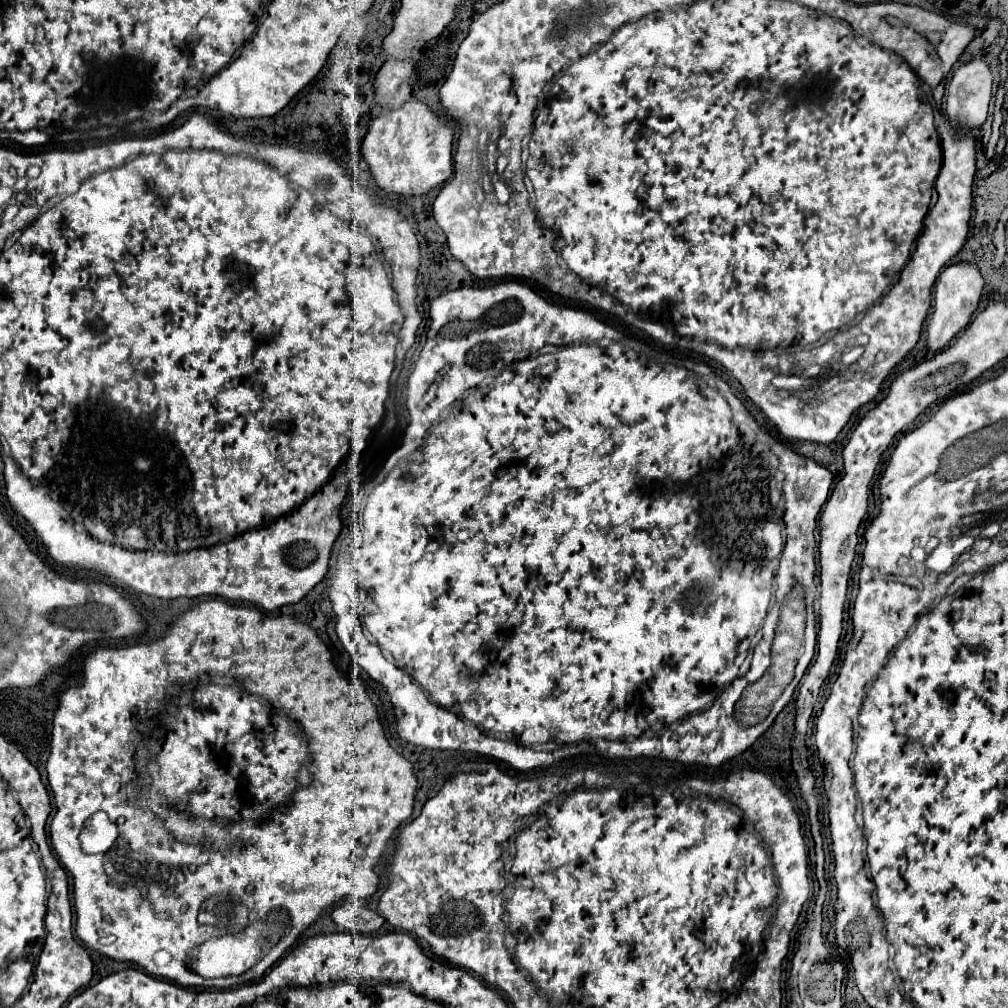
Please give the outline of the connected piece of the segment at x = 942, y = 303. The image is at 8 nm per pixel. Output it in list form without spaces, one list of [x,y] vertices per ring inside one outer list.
[[[960,261],[958,265],[950,265],[942,271],[942,275],[938,277],[938,283],[936,283],[932,319],[928,321],[928,329],[926,329],[926,341],[928,341],[930,351],[944,349],[950,343],[950,339],[968,325],[972,313],[978,307],[982,289],[984,289],[984,279],[982,279],[978,267],[968,261]]]

